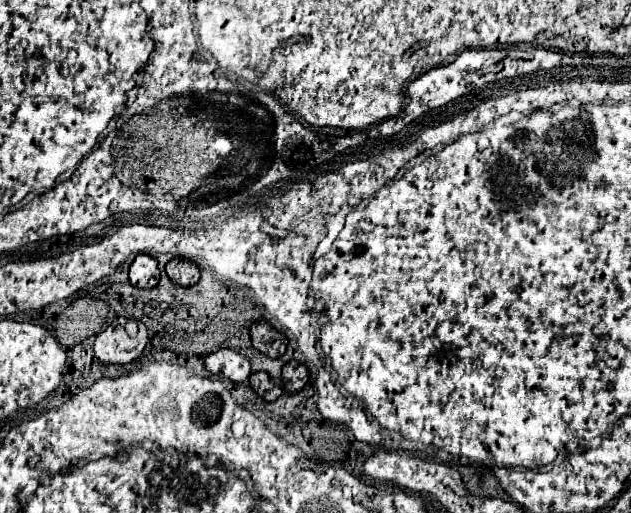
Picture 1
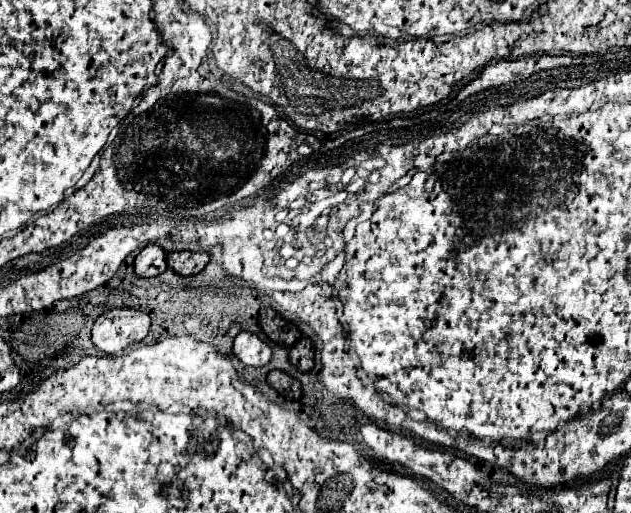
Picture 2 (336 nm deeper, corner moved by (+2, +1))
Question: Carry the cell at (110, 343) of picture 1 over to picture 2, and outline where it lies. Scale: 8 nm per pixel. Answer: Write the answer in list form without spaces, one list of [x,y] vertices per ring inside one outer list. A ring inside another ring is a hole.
[[[115,308],[103,312],[93,324],[93,344],[105,354],[117,354],[127,346],[141,342],[149,332],[149,316],[141,310]]]

